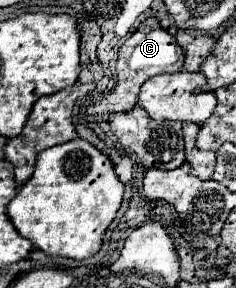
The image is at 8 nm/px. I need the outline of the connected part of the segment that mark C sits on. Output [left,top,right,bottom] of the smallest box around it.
[107,17,185,113]

